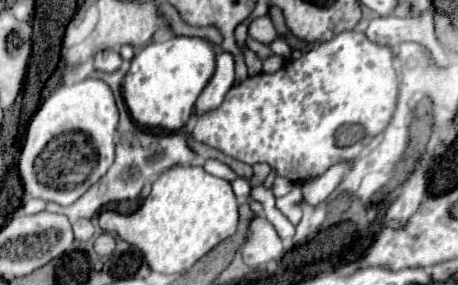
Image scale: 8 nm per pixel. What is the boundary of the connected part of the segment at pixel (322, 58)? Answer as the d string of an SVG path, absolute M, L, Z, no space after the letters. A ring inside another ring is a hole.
M347 30L327 42L317 44L301 58L285 62L283 68L273 74L261 72L257 76L249 76L241 84L235 84L225 94L221 106L203 112L197 118L193 138L249 166L257 162L267 162L271 170L277 172L277 176L283 176L293 184L305 184L309 178L325 174L331 166L339 162L353 162L359 156L363 144L351 148L339 148L333 144L333 134L339 126L359 124L365 128L365 138L373 138L387 128L395 112L397 88L399 80L393 68L391 48L369 42L363 32Z

